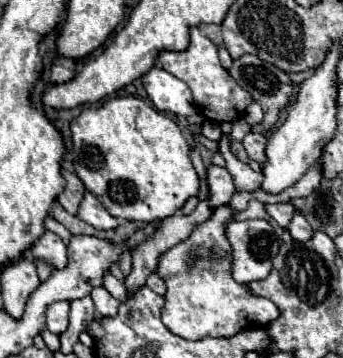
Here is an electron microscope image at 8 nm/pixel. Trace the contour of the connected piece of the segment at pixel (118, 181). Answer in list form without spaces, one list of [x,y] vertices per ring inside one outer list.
[[[134,95],[117,96],[97,108],[85,108],[71,122],[73,166],[85,188],[103,204],[103,208],[121,220],[145,222],[173,216],[191,196],[199,192],[199,178],[189,158],[189,144],[179,126],[163,112]]]

